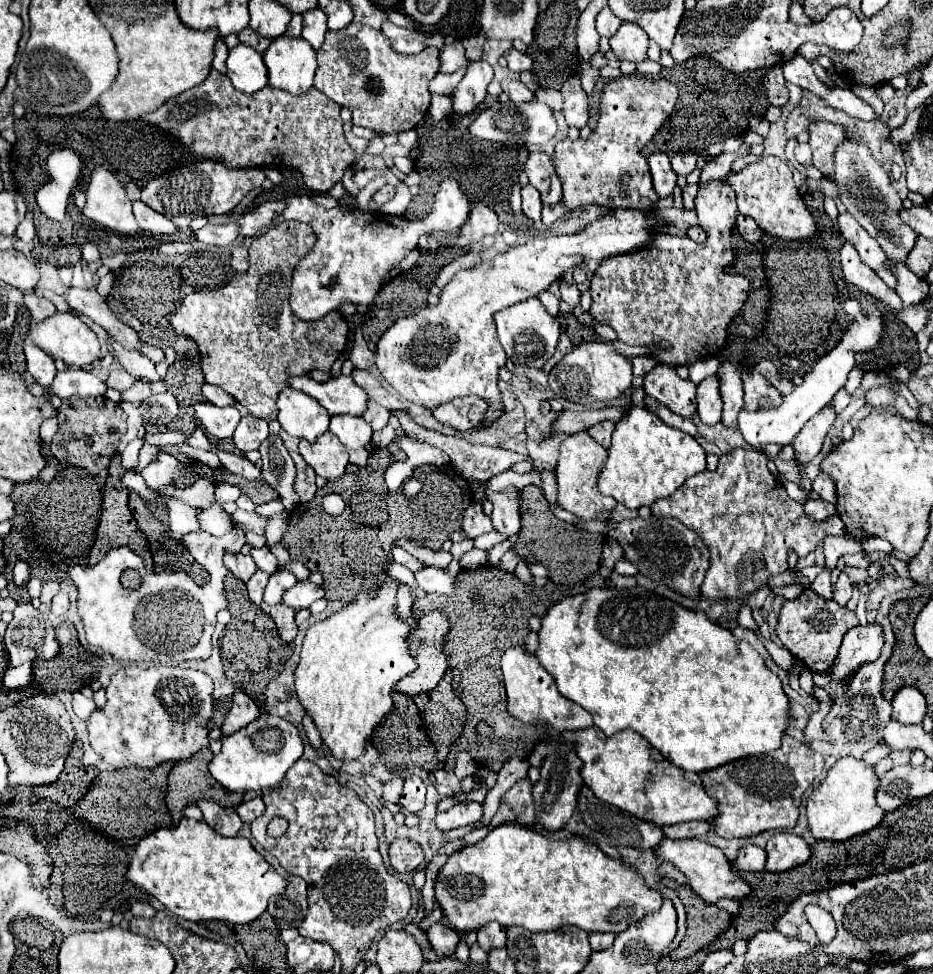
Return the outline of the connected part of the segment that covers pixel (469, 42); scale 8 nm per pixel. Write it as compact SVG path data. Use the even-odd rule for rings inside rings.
M481 33L462 40L469 61L479 61L482 58L485 41L486 37Z

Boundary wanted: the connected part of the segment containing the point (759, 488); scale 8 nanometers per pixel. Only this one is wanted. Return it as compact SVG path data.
M731 449L729 453L719 457L719 465L715 471L703 471L687 479L687 483L671 495L671 499L655 501L651 507L655 517L673 517L681 521L687 529L695 531L701 541L707 545L711 553L711 567L705 575L701 595L709 601L733 601L743 599L745 595L757 591L761 585L769 585L769 581L785 573L787 567L787 551L797 551L797 555L811 553L817 543L823 541L825 535L845 535L843 521L835 515L829 521L811 521L803 513L801 503L793 501L781 481L777 481L767 469L767 455L751 449Z

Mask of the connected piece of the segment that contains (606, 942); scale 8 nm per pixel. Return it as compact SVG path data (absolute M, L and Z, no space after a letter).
M591 933L589 941L591 941L591 949L593 951L603 951L603 949L613 945L615 935L611 935L611 933Z

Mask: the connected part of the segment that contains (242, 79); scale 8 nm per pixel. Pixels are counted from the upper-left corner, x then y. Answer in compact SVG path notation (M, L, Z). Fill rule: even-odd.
M239 43L235 49L229 51L227 77L241 93L255 93L263 89L267 85L267 69L261 53L257 53L253 47Z

